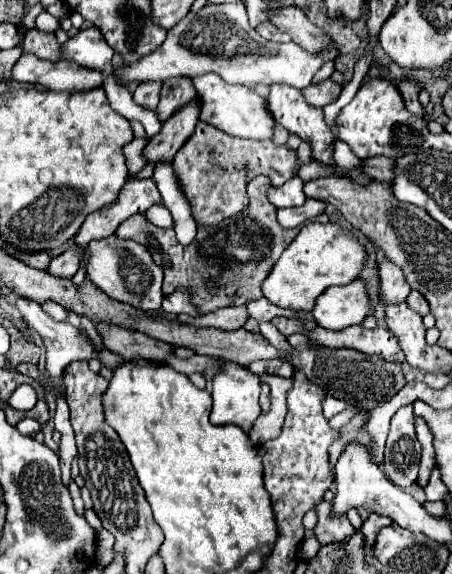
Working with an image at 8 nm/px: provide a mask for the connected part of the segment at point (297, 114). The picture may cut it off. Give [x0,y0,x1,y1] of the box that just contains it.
[270,84,336,168]

